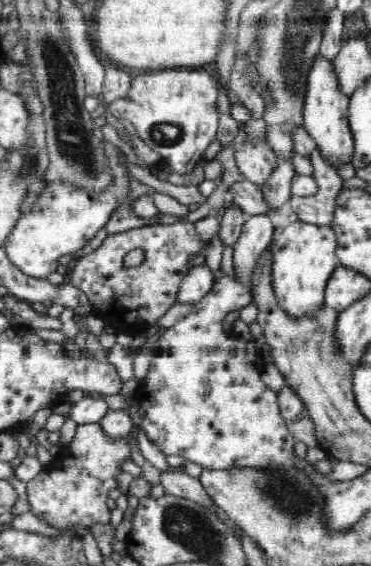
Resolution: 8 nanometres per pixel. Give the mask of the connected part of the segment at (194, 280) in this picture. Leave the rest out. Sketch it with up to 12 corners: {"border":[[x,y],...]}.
{"border":[[207,264],[191,268],[175,302],[193,304],[212,290]]}

